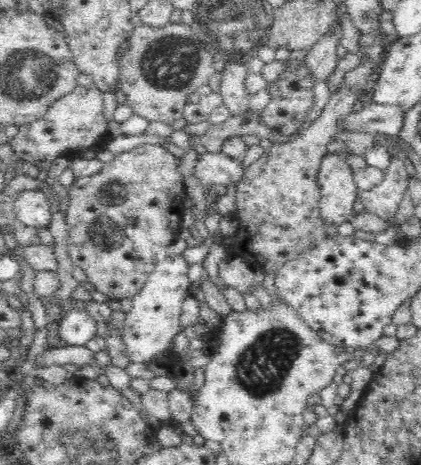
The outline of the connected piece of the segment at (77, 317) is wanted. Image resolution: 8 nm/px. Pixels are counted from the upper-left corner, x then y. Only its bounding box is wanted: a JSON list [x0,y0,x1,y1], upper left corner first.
[56,308,96,346]

